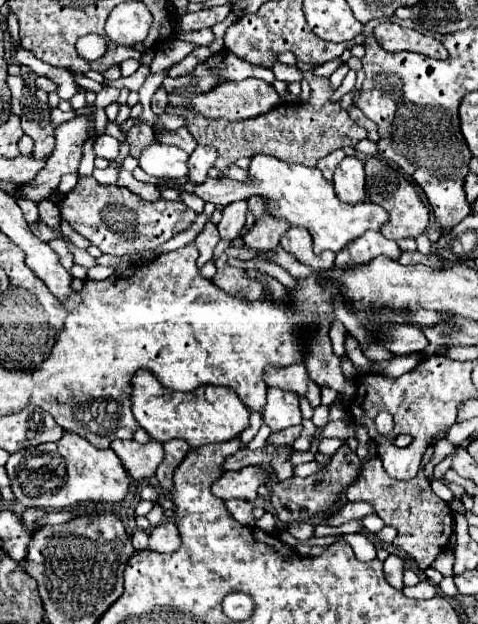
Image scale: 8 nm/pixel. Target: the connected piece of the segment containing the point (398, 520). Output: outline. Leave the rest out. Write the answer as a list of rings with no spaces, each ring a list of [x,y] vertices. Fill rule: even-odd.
[[[378,457],[368,459],[362,465],[362,477],[358,477],[358,481],[354,485],[350,485],[350,489],[346,491],[346,497],[348,497],[348,501],[366,501],[366,503],[374,505],[374,509],[382,517],[382,521],[386,525],[392,525],[398,531],[394,545],[402,547],[408,555],[412,555],[422,571],[428,569],[434,563],[434,559],[446,549],[446,545],[454,533],[452,511],[450,511],[448,503],[442,501],[432,491],[430,481],[426,479],[424,471],[420,471],[416,475],[416,479],[398,481],[386,473],[386,469]]]

